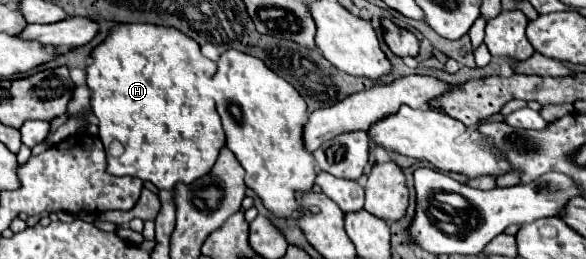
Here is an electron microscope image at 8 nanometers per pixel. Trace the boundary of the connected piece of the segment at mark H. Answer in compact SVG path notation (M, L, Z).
M115 24L115 26L111 26L107 38L97 48L93 48L91 60L93 62L87 66L87 88L91 90L91 110L99 120L99 138L101 138L105 148L109 148L109 144L113 140L119 140L125 146L125 152L119 158L113 158L113 156L107 154L107 164L109 164L107 172L109 174L113 174L113 176L135 176L135 178L153 182L161 190L173 190L173 186L177 182L193 182L195 178L209 172L209 168L215 164L215 160L219 156L221 146L225 146L225 132L221 128L221 116L215 110L215 102L205 102L199 96L197 88L195 88L195 74L201 74L201 72L203 74L213 74L215 72L215 62L201 54L199 44L191 36L185 36L177 28L157 26L157 24Z

